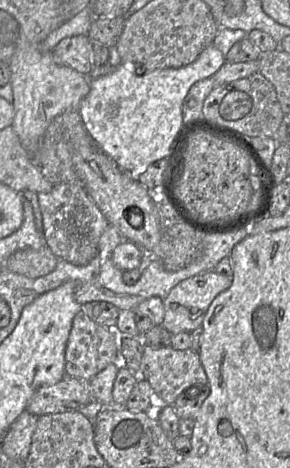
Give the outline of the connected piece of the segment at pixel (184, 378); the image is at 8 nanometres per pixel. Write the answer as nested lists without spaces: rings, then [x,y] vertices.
[[[145,345],[138,374],[138,380],[147,380],[153,389],[156,401],[154,409],[161,406],[173,406],[177,397],[186,389],[194,385],[208,384],[208,377],[201,363],[199,352],[191,348],[176,350],[170,346],[154,349]]]

